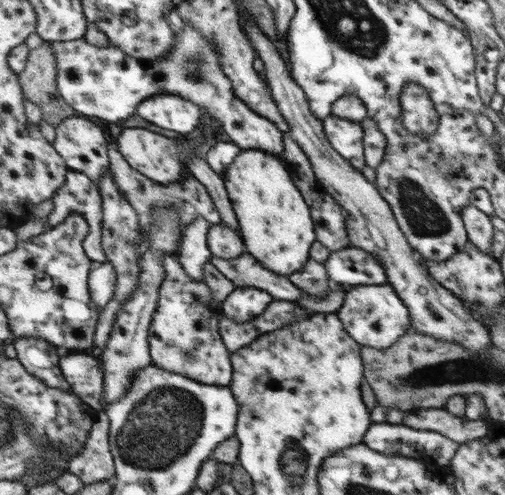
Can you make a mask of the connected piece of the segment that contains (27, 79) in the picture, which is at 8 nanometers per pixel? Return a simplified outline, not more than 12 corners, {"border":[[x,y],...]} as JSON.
{"border":[[52,43],[20,74],[27,99],[55,127],[80,115],[60,91]]}

